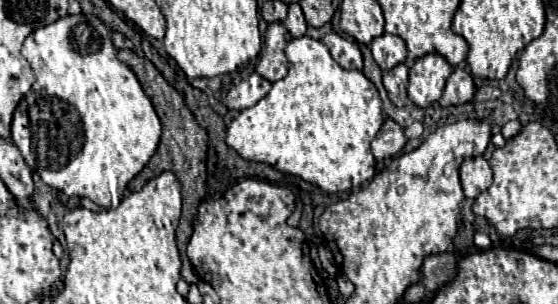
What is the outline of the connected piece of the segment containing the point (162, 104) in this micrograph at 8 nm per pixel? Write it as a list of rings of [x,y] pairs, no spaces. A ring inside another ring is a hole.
[[[119,49],[117,51],[117,57],[127,65],[131,67],[131,71],[137,75],[137,79],[143,83],[143,89],[151,99],[159,119],[161,119],[162,133],[158,148],[155,154],[150,159],[145,167],[131,183],[129,183],[129,189],[131,191],[139,191],[149,179],[153,179],[155,175],[159,175],[162,170],[169,170],[173,172],[177,179],[181,181],[183,189],[181,189],[181,195],[183,195],[183,215],[181,215],[181,223],[179,223],[179,229],[177,229],[177,245],[181,249],[181,257],[183,257],[183,265],[187,267],[187,259],[185,259],[185,253],[183,253],[183,247],[187,245],[189,237],[191,237],[191,231],[193,231],[193,219],[197,215],[197,207],[199,204],[207,198],[207,174],[206,174],[206,158],[208,150],[208,134],[193,117],[193,113],[187,109],[187,105],[183,103],[183,97],[165,81],[161,73],[156,67],[149,61],[135,55],[133,51],[129,49]],[[146,72],[146,79],[145,79]],[[169,141],[169,143],[165,143]]]

